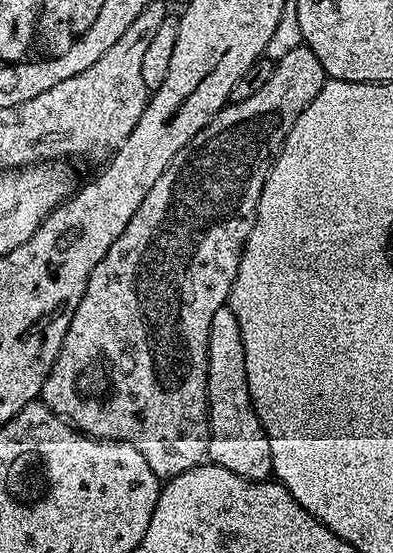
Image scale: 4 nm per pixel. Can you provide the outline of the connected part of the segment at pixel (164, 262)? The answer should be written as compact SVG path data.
M301 45L275 62L272 75L256 93L252 94L252 97L249 97L246 101L230 103L223 107L220 114L209 125L200 129L200 133L196 133L196 137L192 137L192 141L188 141L188 145L184 145L184 149L180 149L180 153L176 153L176 157L168 165L168 169L164 169L164 173L160 173L160 181L156 181L156 185L152 185L152 189L148 189L148 197L144 197L140 209L136 209L132 221L128 221L128 229L124 229L124 233L120 233L120 237L116 237L116 241L112 241L112 249L108 249L108 253L104 253L100 265L96 265L96 269L92 269L92 277L88 277L84 297L80 297L80 305L72 313L72 321L68 325L68 333L64 333L60 353L64 353L64 350L66 350L66 355L73 352L104 351L105 356L108 357L108 365L112 366L114 363L118 363L118 351L122 349L122 345L148 343L148 357L142 357L142 365L138 365L138 369L136 369L138 377L132 377L132 373L130 373L130 381L136 381L136 385L132 385L132 383L126 385L124 387L126 391L116 401L114 411L106 413L108 415L108 433L102 433L102 439L124 441L132 444L136 449L140 449L144 461L148 461L148 469L152 469L152 473L156 473L159 480L165 481L176 477L188 469L199 466L207 458L206 450L208 449L208 437L210 436L208 401L206 400L208 328L212 325L212 316L216 314L216 309L227 306L230 290L236 281L242 250L246 247L248 233L252 233L254 228L260 193L264 189L264 181L268 177L270 167L274 164L275 157L278 156L278 150L282 148L282 142L288 137L292 125L296 125L296 118L315 99L316 94L319 93L326 80L323 66L320 65L316 55L305 45Z

